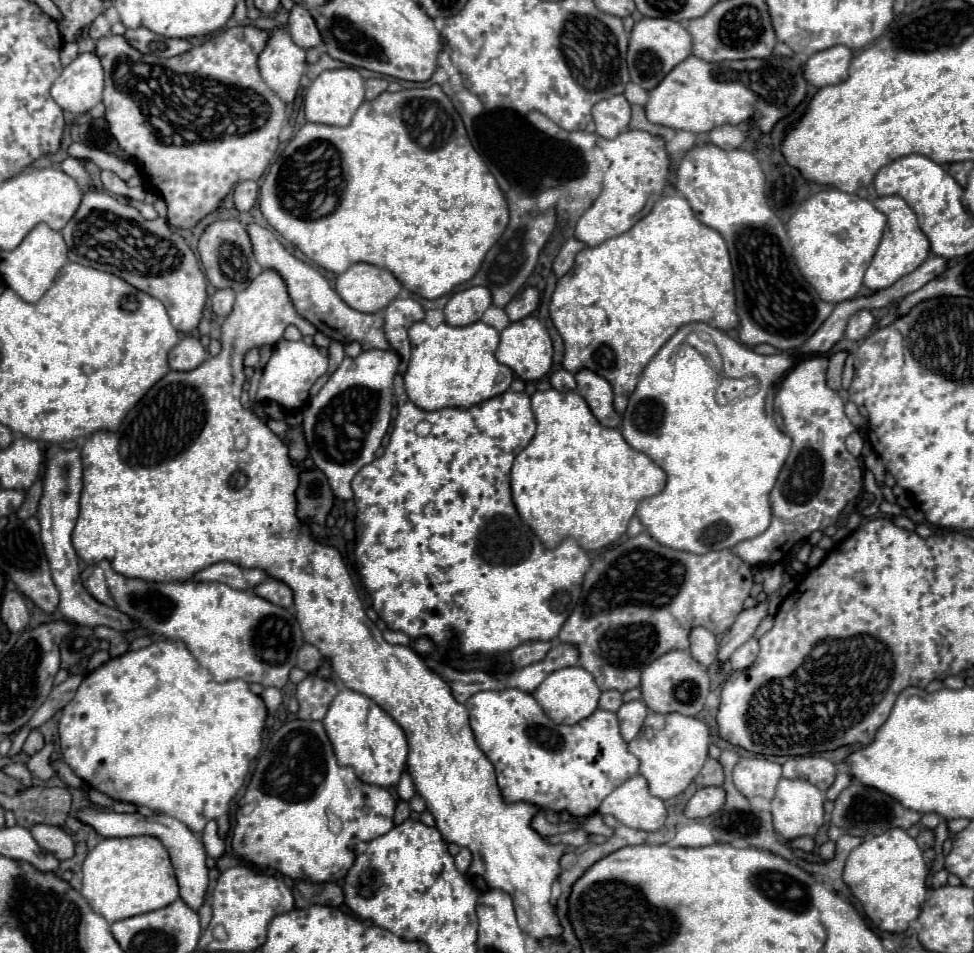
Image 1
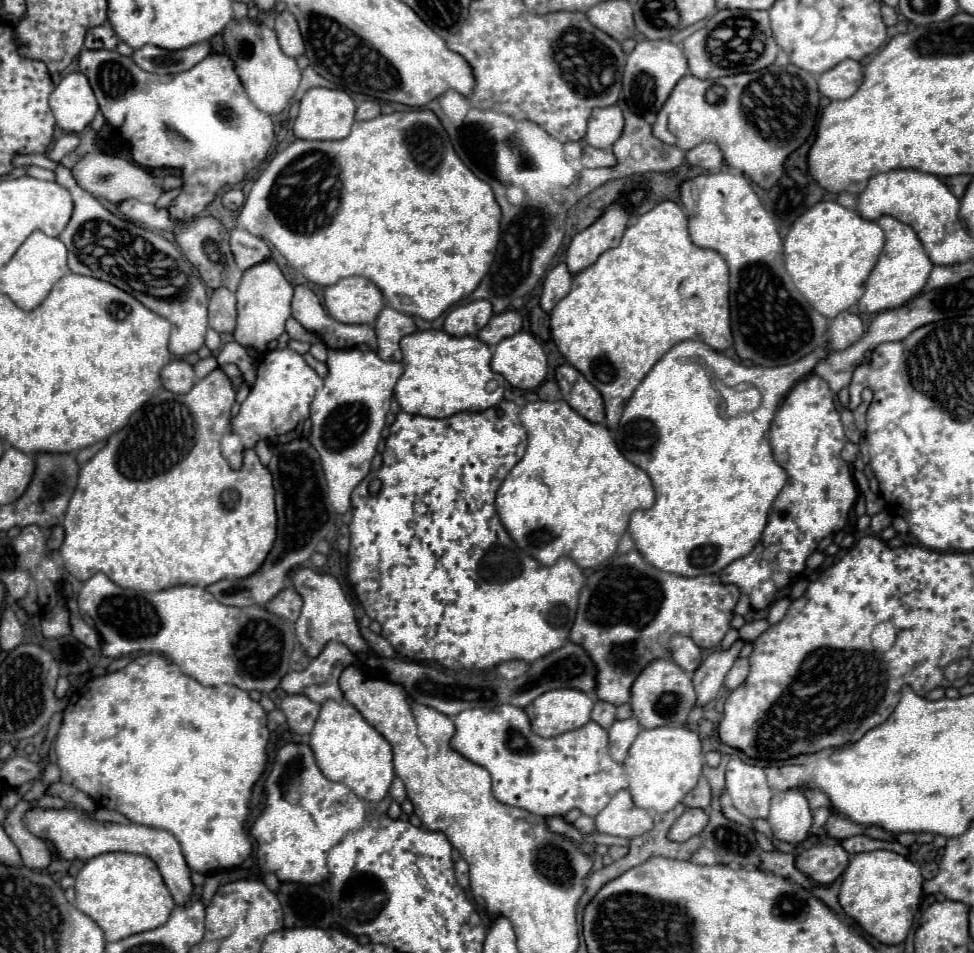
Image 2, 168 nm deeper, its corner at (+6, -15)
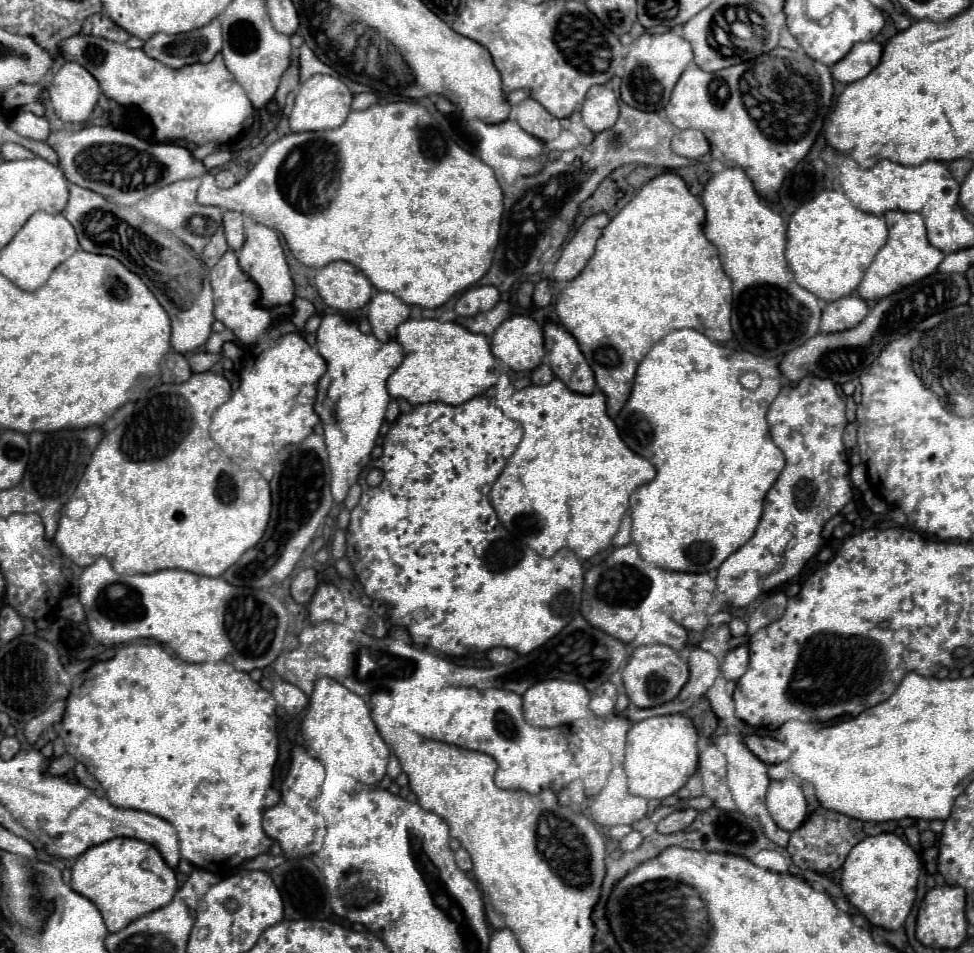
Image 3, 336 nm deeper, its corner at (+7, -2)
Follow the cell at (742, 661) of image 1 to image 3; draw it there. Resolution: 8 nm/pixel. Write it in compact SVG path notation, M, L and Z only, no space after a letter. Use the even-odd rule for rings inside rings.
M740 645L728 651L722 659L722 673L730 681L738 681L748 667L748 645Z

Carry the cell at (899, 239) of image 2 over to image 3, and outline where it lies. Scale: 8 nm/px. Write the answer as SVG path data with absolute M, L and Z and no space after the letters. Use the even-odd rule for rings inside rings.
M888 211L884 213L884 221L888 225L888 241L874 257L872 265L866 269L862 283L858 285L858 295L866 301L876 301L888 297L890 293L924 279L926 275L934 273L944 253L932 247L926 239L924 219L918 213L904 213L904 211Z

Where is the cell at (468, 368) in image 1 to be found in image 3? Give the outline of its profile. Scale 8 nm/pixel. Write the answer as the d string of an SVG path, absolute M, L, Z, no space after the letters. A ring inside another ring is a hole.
M408 319L398 327L396 341L404 349L404 361L388 379L388 393L394 399L402 397L410 405L432 401L462 405L498 383L498 363L490 353L486 337L468 331L460 323L442 323L438 319Z

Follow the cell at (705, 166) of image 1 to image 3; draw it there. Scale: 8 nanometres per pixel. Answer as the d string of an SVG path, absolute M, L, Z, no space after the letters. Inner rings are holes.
M726 167L724 171L712 175L702 189L700 201L706 209L704 217L704 233L706 237L718 247L720 261L728 277L732 279L734 287L734 317L732 331L738 343L754 355L760 357L784 357L792 349L804 345L810 337L818 335L820 329L820 315L822 315L822 301L812 295L810 291L802 289L784 257L786 247L786 227L782 217L766 203L762 203L760 195L756 193L750 177L742 167Z

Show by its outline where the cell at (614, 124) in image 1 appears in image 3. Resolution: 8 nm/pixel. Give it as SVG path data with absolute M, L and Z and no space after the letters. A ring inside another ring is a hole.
M604 85L590 87L590 91L586 93L586 103L580 113L584 125L590 131L600 133L604 129L614 127L614 123L618 121L618 99Z

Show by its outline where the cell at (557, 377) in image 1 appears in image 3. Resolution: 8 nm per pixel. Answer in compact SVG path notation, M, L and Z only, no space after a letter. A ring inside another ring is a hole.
M540 365L534 373L532 373L532 383L534 385L542 385L542 383L550 383L554 379L554 373L548 365Z

